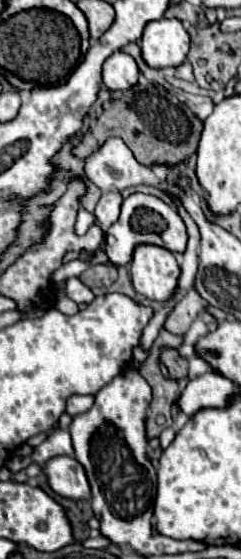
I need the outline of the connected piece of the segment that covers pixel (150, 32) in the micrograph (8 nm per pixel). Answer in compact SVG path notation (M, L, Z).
M179 19L147 23L141 37L141 57L149 67L179 67L189 51L189 33Z

